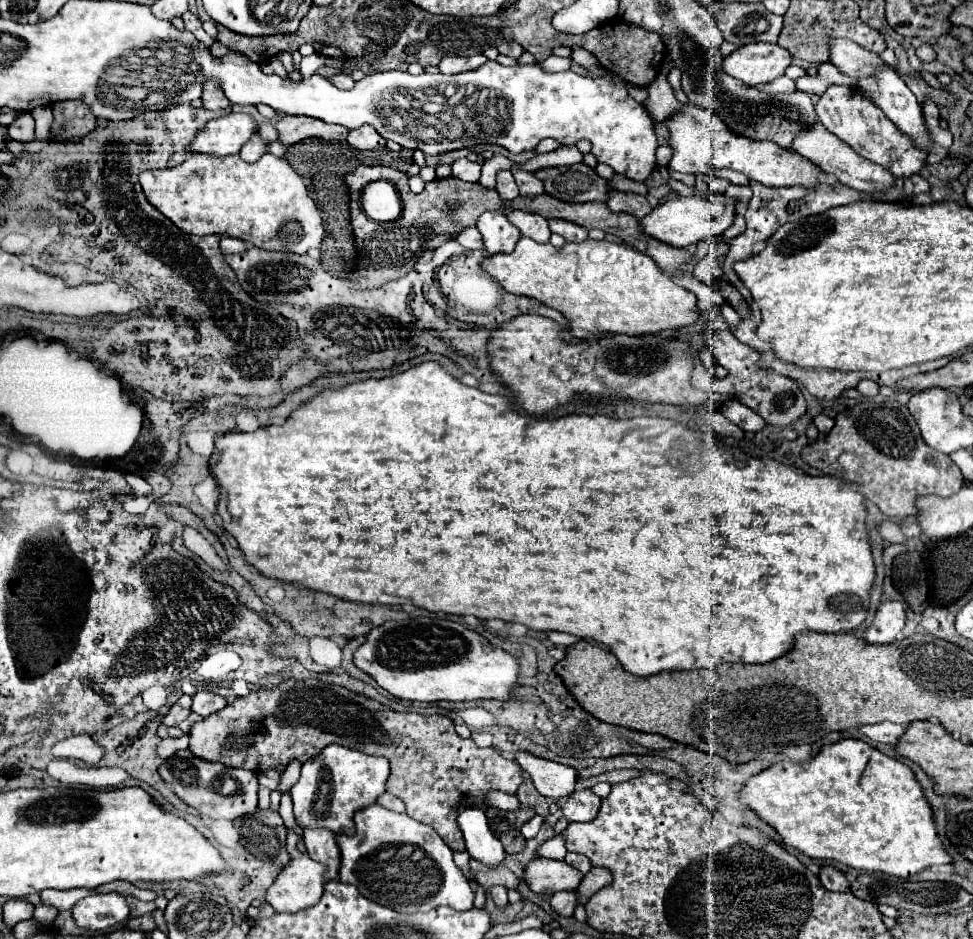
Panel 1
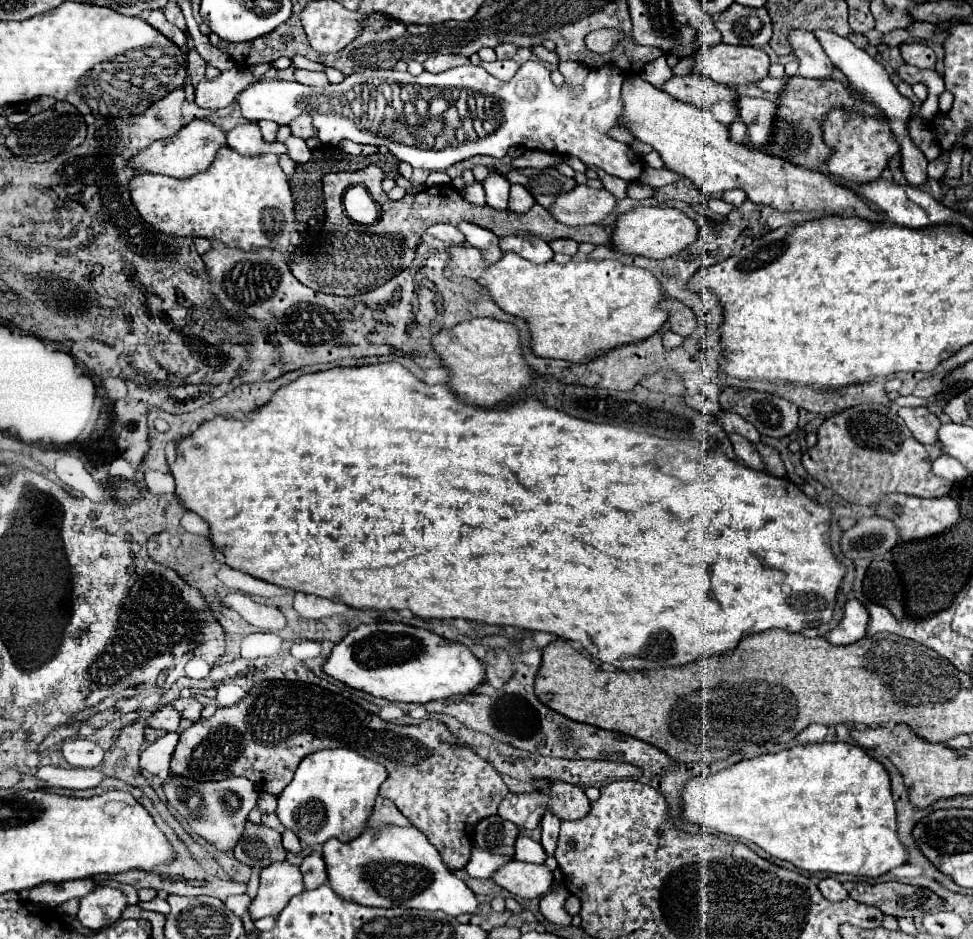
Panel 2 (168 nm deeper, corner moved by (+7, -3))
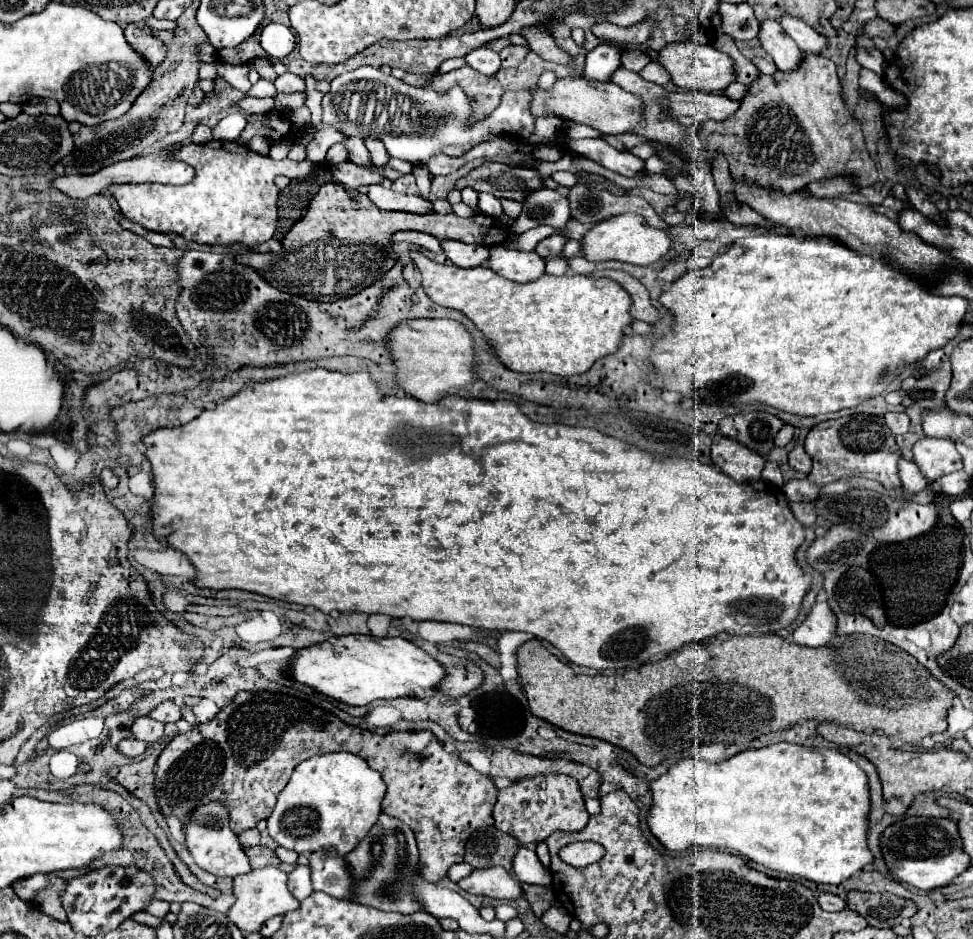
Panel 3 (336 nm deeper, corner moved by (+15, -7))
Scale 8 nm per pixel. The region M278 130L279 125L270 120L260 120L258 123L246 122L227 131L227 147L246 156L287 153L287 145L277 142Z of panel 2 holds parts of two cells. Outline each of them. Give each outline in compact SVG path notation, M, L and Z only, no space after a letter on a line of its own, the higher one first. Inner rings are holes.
M260 120L258 121L257 125L260 129L260 132L262 132L264 141L277 142L279 125L276 124L276 122L272 122L270 120Z
M257 123L240 124L226 134L227 147L231 147L240 155L262 155L265 153L281 155L288 152L287 145L282 142L264 141Z

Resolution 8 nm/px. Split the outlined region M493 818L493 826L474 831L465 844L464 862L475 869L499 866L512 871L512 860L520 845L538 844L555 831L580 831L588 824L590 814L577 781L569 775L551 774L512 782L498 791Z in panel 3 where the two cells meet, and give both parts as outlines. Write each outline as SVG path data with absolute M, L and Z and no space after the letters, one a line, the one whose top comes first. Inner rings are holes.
M551 774L512 782L498 791L493 818L493 826L515 837L521 846L526 846L544 841L555 831L580 831L588 824L590 814L586 811L577 781L569 775Z
M496 826L479 828L470 835L465 844L464 862L472 865L475 869L499 866L512 871L512 860L519 846L519 841L515 837L499 831Z

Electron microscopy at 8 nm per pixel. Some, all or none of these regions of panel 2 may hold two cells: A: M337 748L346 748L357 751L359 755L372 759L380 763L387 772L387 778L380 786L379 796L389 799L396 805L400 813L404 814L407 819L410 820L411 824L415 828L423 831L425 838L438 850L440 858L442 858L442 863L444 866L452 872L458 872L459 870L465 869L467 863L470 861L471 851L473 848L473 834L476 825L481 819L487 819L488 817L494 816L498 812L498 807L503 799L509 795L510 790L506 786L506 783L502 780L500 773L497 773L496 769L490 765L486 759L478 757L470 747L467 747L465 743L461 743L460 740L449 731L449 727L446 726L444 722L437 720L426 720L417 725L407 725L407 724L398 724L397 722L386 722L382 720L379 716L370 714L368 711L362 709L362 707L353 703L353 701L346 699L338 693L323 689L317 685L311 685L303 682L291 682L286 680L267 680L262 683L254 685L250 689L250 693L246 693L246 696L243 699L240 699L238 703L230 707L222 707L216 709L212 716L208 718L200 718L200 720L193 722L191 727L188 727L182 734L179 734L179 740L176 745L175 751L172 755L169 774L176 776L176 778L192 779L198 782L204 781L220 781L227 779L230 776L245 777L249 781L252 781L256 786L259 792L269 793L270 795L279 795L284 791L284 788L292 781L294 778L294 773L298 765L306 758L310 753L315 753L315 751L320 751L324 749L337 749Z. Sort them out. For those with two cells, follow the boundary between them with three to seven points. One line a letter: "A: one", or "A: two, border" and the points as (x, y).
A: one

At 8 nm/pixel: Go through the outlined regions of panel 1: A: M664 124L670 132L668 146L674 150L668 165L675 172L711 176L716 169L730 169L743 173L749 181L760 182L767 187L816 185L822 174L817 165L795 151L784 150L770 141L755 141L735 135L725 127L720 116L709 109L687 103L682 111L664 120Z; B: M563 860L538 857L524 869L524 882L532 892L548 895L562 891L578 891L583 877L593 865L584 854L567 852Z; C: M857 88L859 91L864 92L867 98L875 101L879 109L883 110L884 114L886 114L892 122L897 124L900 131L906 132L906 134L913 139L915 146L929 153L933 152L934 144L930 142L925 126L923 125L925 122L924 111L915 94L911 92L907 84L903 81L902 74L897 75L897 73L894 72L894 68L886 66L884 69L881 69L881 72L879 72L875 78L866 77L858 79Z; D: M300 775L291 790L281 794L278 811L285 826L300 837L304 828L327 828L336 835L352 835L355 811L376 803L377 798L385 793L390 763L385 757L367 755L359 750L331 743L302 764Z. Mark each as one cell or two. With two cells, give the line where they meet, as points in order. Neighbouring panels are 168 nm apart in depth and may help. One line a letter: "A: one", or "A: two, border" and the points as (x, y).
A: one
B: two, border (563, 860), (576, 867), (584, 875)
C: one
D: two, border (288, 791), (292, 801), (294, 819), (301, 829)

